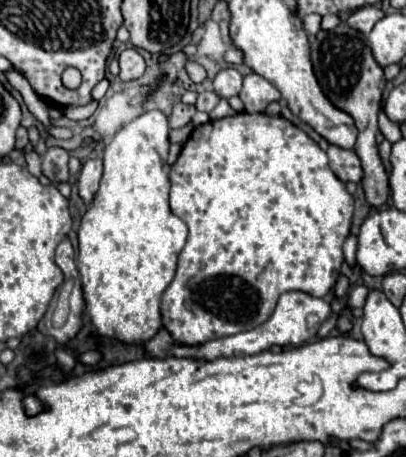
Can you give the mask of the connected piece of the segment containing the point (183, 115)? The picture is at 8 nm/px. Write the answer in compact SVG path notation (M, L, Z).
M177 103L175 105L175 109L173 109L173 113L169 115L169 125L171 125L171 129L179 129L179 127L185 127L189 121L191 121L191 117L195 115L195 107L193 105L185 105L185 103Z

